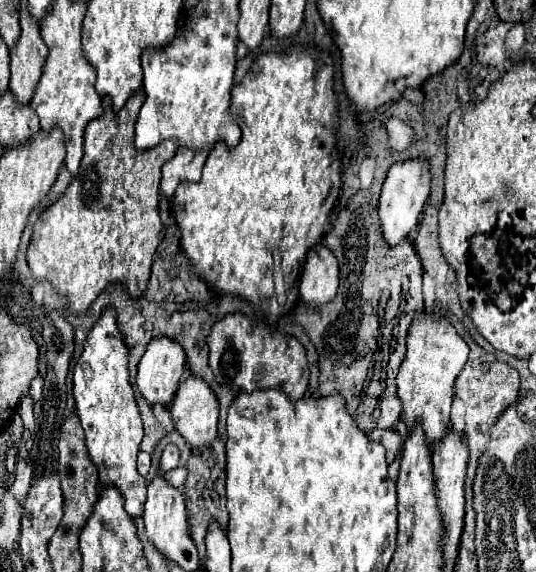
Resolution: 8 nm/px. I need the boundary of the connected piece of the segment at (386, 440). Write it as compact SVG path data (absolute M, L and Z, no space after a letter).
M372 430L368 434L368 438L386 448L386 462L388 464L396 458L396 454L400 450L400 442L402 442L402 438L400 438L400 434L396 430Z

